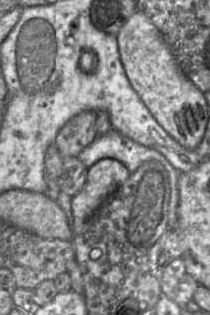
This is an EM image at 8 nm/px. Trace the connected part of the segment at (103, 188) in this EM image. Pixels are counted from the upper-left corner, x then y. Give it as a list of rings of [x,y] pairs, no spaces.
[[[103,158],[88,169],[84,187],[72,198],[73,235],[81,232],[104,201],[129,177],[130,172],[118,160]]]

